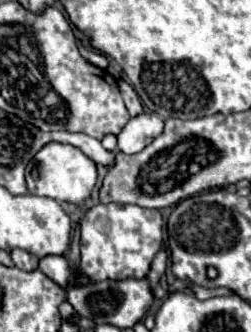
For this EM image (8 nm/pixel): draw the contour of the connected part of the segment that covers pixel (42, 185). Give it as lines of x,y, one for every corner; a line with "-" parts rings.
47,143
27,165
27,187
29,193
51,197
55,201
67,201
81,205
97,183
97,165
81,149
67,143

